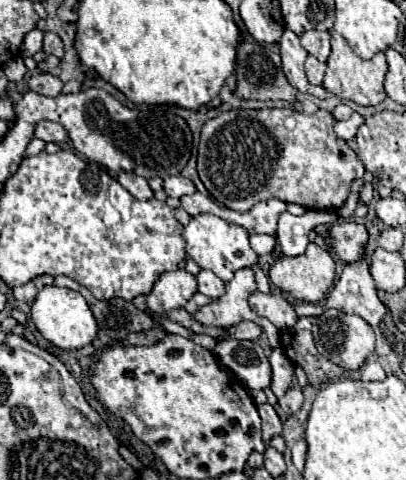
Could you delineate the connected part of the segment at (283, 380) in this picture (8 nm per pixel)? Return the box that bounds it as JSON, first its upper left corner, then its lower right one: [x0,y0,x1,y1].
[269,348,293,398]

